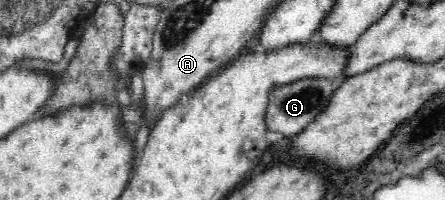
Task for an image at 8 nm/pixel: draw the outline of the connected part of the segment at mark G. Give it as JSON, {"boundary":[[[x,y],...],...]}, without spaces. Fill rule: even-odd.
{"boundary":[[[323,77],[305,78],[301,82],[293,82],[286,86],[277,86],[271,92],[271,100],[269,100],[269,108],[265,112],[265,121],[269,130],[280,132],[285,136],[291,136],[303,132],[305,128],[312,124],[321,112],[325,112],[325,108],[329,106],[335,90],[339,87],[340,82],[334,79]]]}

